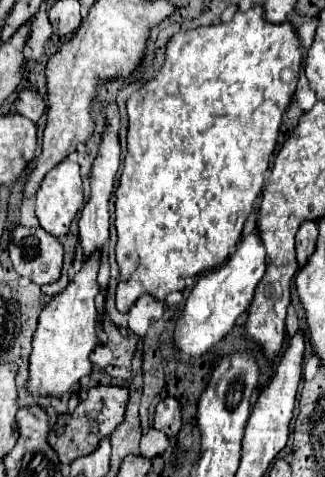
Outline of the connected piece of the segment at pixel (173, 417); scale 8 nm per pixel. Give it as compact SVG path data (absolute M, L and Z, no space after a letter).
M166 397L156 407L154 429L164 431L168 437L176 437L180 427L182 427L182 421L180 421L180 403L174 397Z

